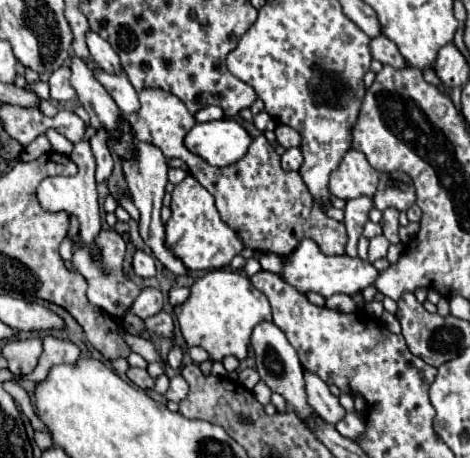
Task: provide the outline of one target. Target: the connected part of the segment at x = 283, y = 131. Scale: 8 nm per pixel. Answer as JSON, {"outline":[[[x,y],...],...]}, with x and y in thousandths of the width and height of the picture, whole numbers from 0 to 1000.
{"outline":[[[589,273],[585,295],[589,295],[594,317],[602,317],[606,325],[615,325],[615,321],[636,321],[636,317],[640,317],[640,295],[636,295],[628,282],[611,277],[611,273]]]}

